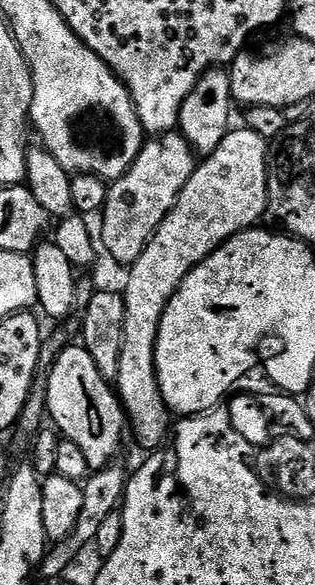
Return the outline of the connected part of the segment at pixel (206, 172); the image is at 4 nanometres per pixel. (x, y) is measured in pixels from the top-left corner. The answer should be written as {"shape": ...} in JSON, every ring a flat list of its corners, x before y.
{"shape":[[233,128,227,136,223,136,223,144,219,144,219,148,215,148,215,152,204,155,194,165,191,180,187,180,187,184,183,188,183,192,179,192,179,200,175,200,175,204,171,208,171,212,166,214,163,224,159,224,159,228,155,232,155,236,151,236,151,240,143,248,143,256,139,256,139,260,135,260,132,266,128,267,127,274,129,279,125,282,123,293,125,296,125,311,123,312,123,340,119,348,119,368,117,369,117,377,115,379,115,393,117,399,121,402,121,408,125,412,128,429,133,430,133,438,139,445,145,449,145,452,152,452,161,449,165,445,171,434,171,411,169,406,163,400,163,392,159,388,159,380,157,379,157,369,155,368,155,344,159,338,159,324,163,320,163,312,167,308,167,304,171,300,171,296,175,296,175,292,179,288,179,284,183,284,183,280,193,269,203,260,207,260,207,256,214,254,228,238,233,238,237,234,242,234,245,230,252,230,258,225,257,222,267,214,267,172,269,171,269,151,270,143,263,136,259,136,259,132,251,132,244,128]]}

